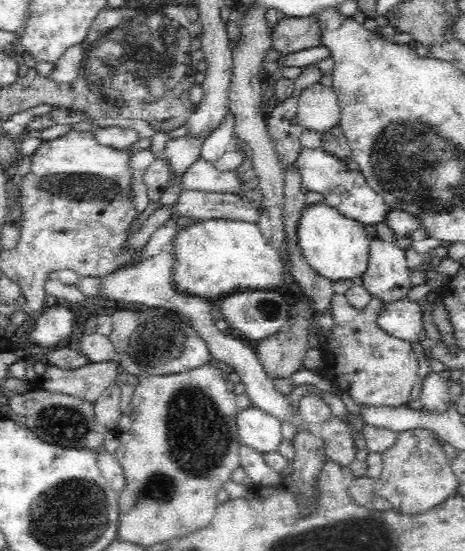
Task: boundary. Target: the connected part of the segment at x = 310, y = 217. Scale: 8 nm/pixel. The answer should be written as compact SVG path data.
M317 203L307 206L299 221L298 237L303 256L311 269L331 283L347 280L361 284L369 270L370 240L367 239L365 225L348 219L335 208Z

